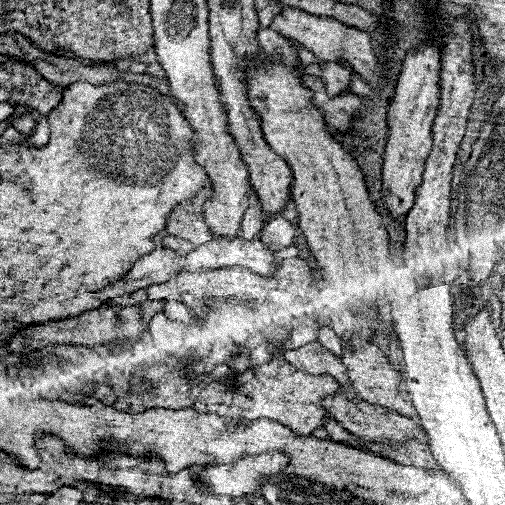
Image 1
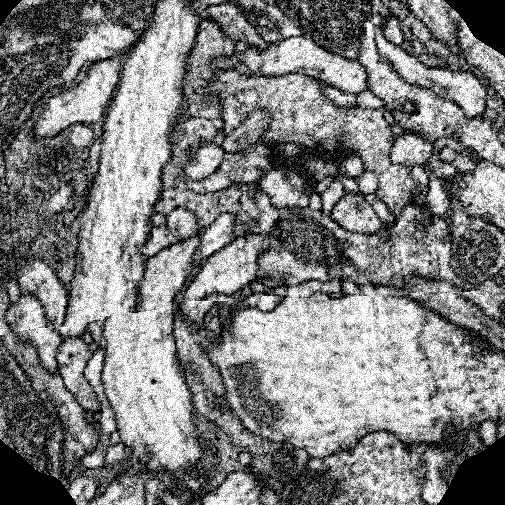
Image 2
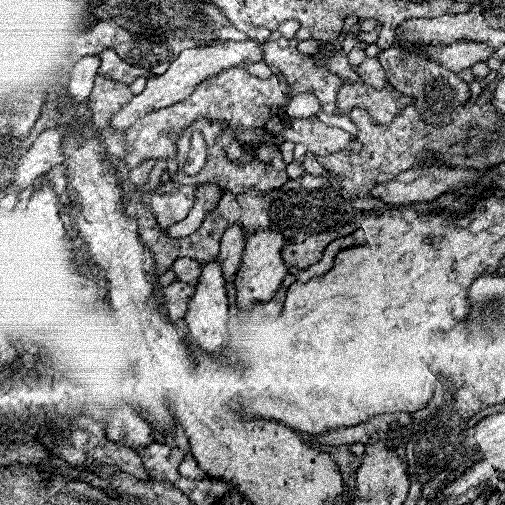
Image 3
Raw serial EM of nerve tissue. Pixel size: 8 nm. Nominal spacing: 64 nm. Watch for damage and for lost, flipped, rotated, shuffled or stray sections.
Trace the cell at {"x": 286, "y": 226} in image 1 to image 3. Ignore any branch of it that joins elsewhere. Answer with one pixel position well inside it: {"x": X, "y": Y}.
{"x": 176, "y": 295}

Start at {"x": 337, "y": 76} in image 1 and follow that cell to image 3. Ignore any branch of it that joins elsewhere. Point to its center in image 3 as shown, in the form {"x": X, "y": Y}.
{"x": 126, "y": 426}

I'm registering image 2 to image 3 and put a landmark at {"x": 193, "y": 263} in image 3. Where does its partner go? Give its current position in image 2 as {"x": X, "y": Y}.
{"x": 184, "y": 219}

